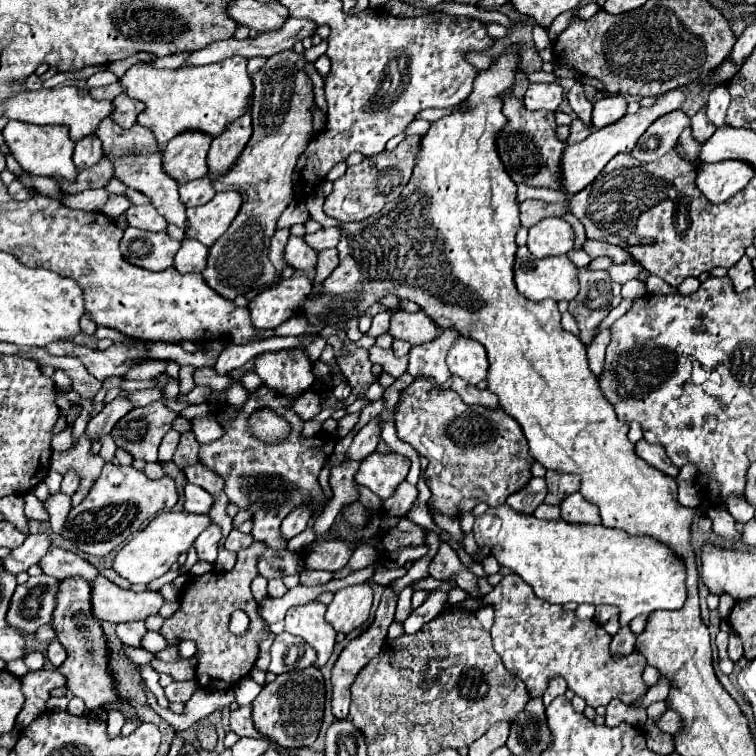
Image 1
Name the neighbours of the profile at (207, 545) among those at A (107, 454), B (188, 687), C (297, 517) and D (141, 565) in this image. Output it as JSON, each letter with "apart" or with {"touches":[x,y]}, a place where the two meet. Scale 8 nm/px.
{"A":"apart","B":"apart","C":"apart","D":{"touches":[201,532]}}

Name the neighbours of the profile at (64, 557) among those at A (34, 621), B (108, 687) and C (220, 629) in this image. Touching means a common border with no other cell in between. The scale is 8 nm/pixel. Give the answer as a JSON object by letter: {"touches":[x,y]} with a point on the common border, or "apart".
{"A":{"touches":[52,576]},"B":{"touches":[77,577]},"C":"apart"}

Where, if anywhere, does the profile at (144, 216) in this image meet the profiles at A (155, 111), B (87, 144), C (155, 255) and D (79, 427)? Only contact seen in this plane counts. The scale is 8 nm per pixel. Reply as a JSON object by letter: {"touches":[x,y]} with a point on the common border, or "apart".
{"A":"apart","B":"apart","C":{"touches":[146,230]},"D":"apart"}

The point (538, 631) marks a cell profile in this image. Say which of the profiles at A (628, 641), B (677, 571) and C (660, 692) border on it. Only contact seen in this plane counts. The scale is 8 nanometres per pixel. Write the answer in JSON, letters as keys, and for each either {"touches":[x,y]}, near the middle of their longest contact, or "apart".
{"A":{"touches":[612,656]},"B":{"touches":[534,592]},"C":{"touches":[641,697]}}

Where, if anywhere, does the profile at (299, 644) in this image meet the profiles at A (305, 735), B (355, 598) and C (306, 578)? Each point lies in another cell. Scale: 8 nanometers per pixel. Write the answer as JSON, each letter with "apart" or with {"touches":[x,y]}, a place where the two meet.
{"A":{"touches":[295,669]},"B":"apart","C":"apart"}

